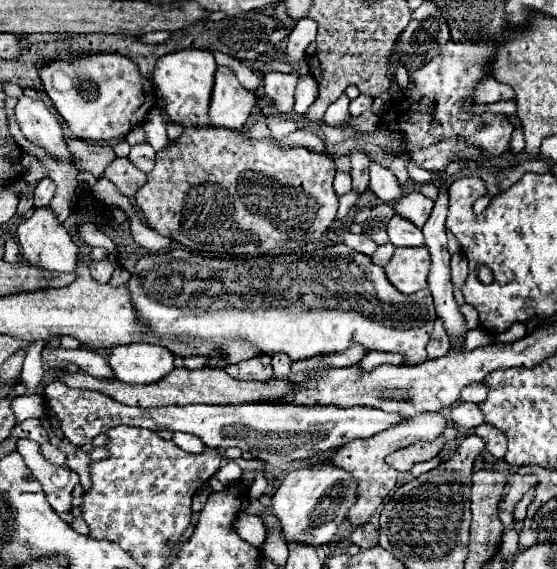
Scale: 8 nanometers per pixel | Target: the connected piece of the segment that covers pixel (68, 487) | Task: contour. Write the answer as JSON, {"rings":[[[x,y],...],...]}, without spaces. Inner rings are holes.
{"rings":[[[18,440],[18,448],[16,448],[24,460],[26,466],[32,470],[32,474],[38,478],[38,482],[44,488],[44,494],[50,502],[50,506],[56,510],[56,514],[62,520],[68,520],[68,524],[74,520],[68,512],[72,508],[70,500],[72,500],[72,488],[78,484],[78,476],[74,472],[70,472],[64,464],[56,466],[50,464],[42,452],[40,452],[40,444],[36,444],[34,440]],[[70,476],[74,480],[70,480]]]}

